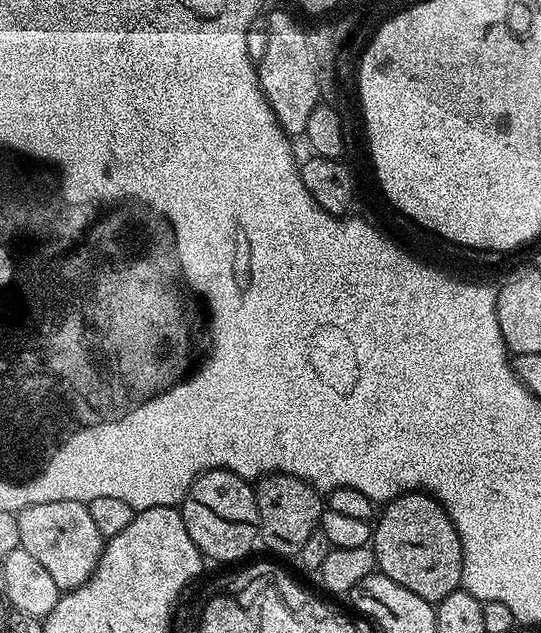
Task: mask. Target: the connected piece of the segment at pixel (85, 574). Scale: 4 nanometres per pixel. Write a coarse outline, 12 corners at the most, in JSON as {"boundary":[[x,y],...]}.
{"boundary":[[87,503],[16,513],[18,538],[71,590],[92,577],[106,537]]}

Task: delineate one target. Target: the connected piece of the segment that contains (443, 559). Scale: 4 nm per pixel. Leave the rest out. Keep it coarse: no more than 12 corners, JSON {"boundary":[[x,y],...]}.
{"boundary":[[426,492],[387,501],[378,571],[433,606],[466,580],[458,530]]}

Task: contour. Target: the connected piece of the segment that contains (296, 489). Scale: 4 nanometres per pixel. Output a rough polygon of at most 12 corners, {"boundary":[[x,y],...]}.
{"boundary":[[297,476],[255,485],[259,543],[299,555],[324,500]]}

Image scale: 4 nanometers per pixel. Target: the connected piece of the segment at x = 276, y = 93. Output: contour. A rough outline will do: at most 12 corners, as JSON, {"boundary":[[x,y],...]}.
{"boundary":[[270,12],[260,89],[280,129],[304,135],[321,103],[307,31]]}

